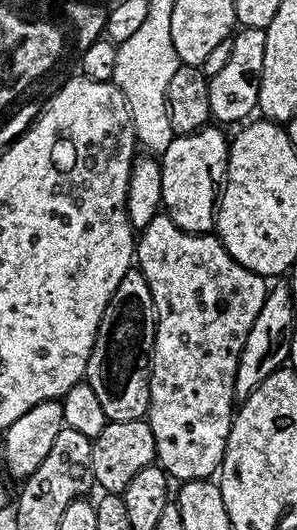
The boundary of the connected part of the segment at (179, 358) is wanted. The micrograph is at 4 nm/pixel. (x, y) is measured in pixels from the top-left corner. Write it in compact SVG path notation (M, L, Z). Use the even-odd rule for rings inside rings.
M158 213L139 232L134 259L146 277L156 306L156 336L152 366L148 369L150 401L146 421L154 433L156 459L173 480L212 479L224 460L226 441L234 418L235 373L247 334L266 301L269 284L265 276L246 269L225 249L215 234L195 235L178 229L174 221Z

